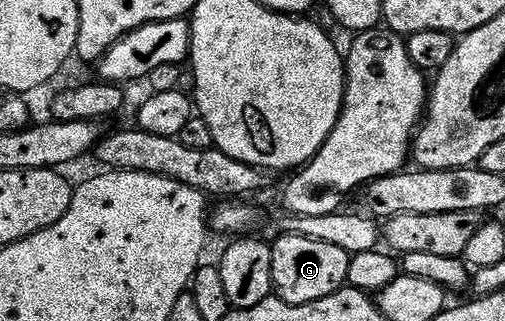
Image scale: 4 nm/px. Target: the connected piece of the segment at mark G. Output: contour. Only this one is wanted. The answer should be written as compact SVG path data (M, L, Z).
M299 233L277 234L275 241L269 242L272 251L272 293L284 299L284 303L299 305L312 303L324 295L343 288L348 275L350 254L336 243L324 243L324 239L312 239Z

